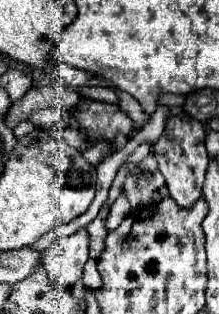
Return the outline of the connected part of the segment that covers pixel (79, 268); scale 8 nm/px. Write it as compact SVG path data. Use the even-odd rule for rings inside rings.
M81 227L77 233L55 241L43 253L43 265L49 279L61 287L71 287L83 273L83 265L89 259L89 233L87 227Z

